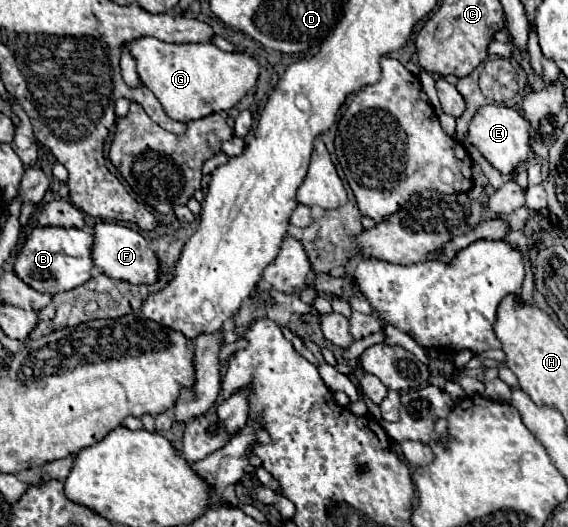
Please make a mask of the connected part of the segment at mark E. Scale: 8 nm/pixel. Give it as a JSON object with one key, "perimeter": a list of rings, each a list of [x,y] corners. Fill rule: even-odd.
{"perimeter":[[[497,104],[483,106],[477,112],[477,116],[471,120],[469,136],[467,140],[463,140],[463,144],[477,146],[481,154],[505,176],[515,172],[523,162],[533,158],[531,146],[529,146],[529,120],[509,106],[497,106]]]}

